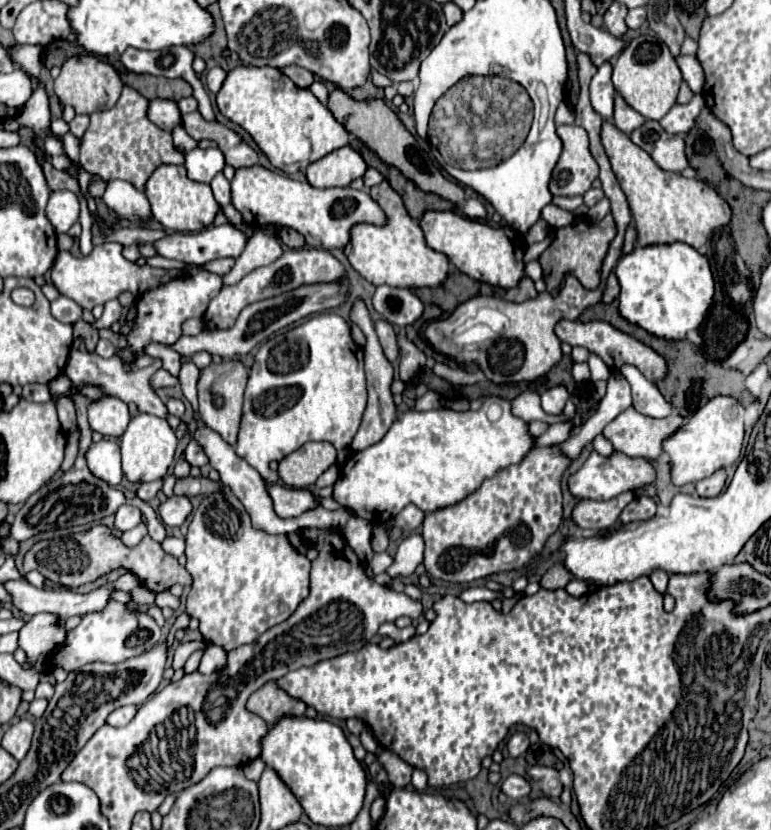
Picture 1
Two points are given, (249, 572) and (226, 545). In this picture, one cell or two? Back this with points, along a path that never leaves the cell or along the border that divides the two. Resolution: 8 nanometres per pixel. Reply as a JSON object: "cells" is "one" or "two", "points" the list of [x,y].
{"cells":"one","points":[[250,571]]}

